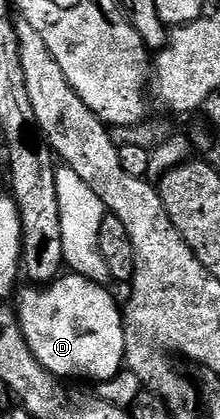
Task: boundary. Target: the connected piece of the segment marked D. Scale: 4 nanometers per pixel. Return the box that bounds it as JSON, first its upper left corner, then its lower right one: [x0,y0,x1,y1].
[17,274,125,381]

